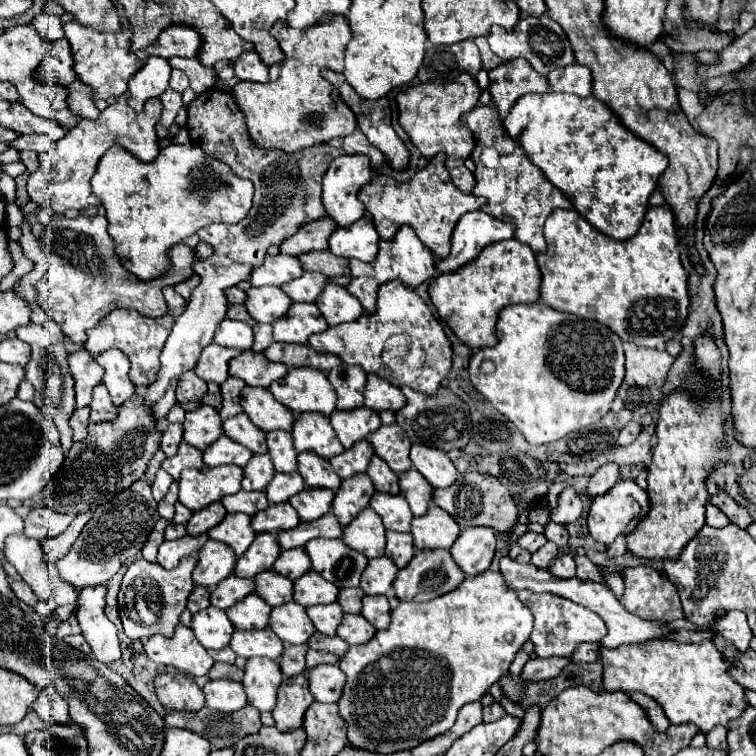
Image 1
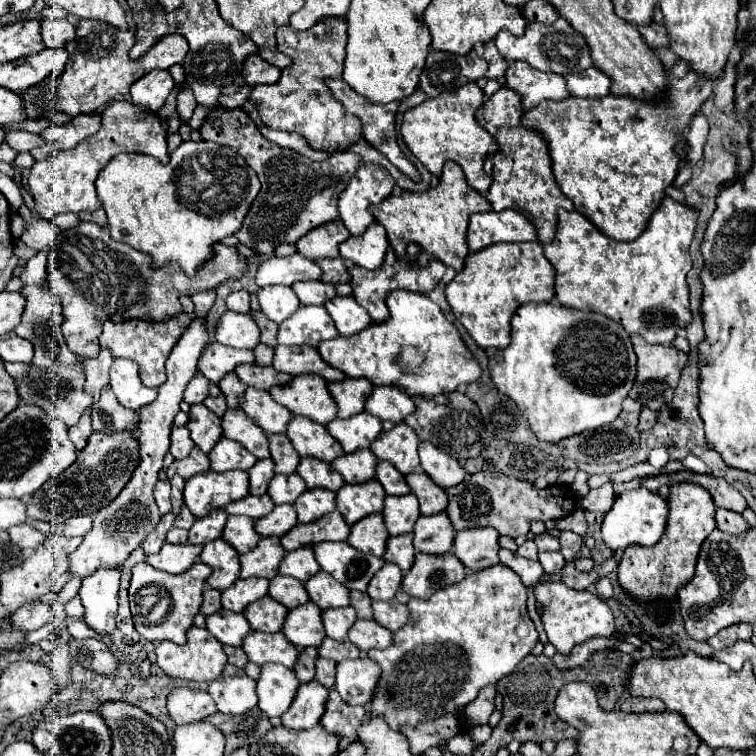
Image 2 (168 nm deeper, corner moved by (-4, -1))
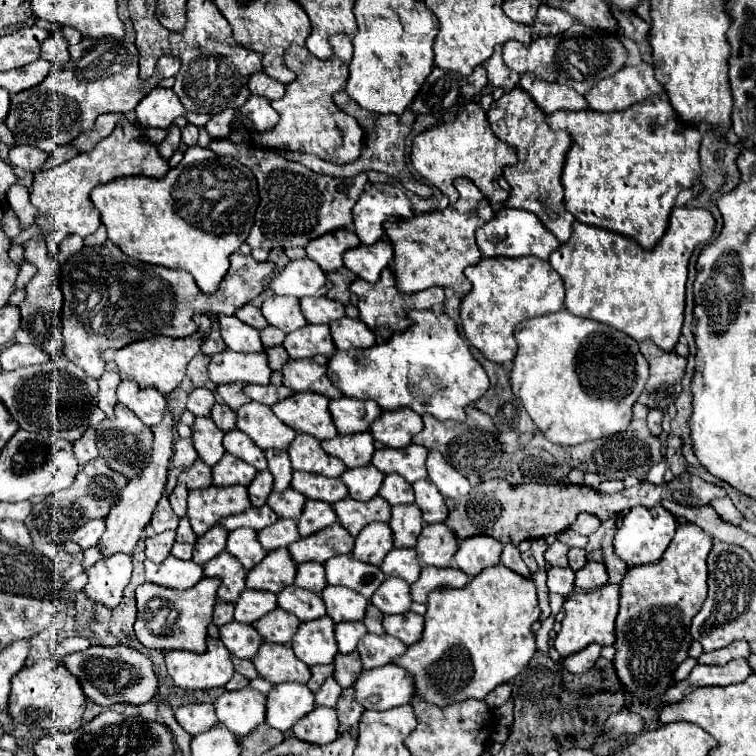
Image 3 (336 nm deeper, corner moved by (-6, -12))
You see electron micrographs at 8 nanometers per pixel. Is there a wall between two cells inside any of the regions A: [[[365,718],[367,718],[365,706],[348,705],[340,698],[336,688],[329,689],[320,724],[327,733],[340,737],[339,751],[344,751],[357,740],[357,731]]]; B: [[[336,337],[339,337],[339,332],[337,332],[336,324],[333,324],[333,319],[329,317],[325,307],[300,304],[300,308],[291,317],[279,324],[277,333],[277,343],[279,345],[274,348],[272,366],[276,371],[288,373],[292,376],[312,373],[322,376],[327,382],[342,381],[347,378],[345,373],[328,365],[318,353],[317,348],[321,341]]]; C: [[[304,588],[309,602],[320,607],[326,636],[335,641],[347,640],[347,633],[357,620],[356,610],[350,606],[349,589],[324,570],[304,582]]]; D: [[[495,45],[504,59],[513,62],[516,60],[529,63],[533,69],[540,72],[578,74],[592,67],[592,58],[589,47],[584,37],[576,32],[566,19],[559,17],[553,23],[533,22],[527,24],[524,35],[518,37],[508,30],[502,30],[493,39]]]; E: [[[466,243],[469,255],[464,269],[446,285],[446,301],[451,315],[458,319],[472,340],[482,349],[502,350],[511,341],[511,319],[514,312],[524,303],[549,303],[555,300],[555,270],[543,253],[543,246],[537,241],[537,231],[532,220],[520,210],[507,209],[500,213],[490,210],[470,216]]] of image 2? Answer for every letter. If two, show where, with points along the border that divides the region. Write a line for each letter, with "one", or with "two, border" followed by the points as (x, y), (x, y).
A: one
B: two, border (279, 344), (308, 344), (316, 347)
C: two, border (349, 605), (335, 607), (321, 610)
D: one
E: two, border (536, 240), (494, 242), (469, 253)

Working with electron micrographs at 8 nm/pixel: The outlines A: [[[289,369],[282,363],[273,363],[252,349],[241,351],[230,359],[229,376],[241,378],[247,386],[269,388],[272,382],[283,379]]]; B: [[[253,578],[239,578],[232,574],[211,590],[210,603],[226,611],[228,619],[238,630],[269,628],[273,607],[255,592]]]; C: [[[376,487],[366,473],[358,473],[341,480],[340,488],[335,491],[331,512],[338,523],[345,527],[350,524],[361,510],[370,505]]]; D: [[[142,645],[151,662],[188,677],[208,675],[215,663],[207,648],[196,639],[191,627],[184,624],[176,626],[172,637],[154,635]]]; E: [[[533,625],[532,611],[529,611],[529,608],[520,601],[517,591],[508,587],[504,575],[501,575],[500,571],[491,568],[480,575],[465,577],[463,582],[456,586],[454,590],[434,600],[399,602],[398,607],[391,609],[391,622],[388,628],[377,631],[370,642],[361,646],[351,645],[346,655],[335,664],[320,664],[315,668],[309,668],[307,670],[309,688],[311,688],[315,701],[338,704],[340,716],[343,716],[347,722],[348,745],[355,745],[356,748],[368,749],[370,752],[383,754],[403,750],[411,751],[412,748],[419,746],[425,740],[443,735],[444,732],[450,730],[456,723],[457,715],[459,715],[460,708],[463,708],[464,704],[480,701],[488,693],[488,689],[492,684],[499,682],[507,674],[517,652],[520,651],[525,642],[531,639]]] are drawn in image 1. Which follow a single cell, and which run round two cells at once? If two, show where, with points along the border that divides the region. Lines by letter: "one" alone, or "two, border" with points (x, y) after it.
A: one
B: two, border (254, 592), (234, 603), (226, 611)
C: one
D: one
E: two, border (338, 662), (346, 679), (342, 694), (337, 702)

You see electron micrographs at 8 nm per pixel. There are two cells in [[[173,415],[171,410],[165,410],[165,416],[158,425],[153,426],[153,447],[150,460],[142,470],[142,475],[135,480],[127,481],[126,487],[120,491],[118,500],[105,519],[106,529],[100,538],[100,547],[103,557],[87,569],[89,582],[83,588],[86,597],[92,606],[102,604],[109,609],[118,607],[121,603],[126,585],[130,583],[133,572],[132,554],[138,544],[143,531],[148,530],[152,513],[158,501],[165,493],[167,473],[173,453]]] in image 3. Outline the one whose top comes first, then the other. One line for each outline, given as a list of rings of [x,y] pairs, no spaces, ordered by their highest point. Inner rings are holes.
[[[167,408],[162,422],[152,428],[154,438],[151,457],[143,468],[142,475],[135,480],[127,481],[126,487],[120,491],[118,500],[105,519],[106,529],[97,544],[103,557],[112,556],[117,552],[132,555],[143,531],[148,530],[152,513],[165,493],[173,453],[172,427],[173,415]]]
[[[117,552],[101,557],[86,572],[89,582],[83,591],[92,606],[102,604],[113,609],[121,603],[126,585],[130,583],[133,558],[129,554]]]

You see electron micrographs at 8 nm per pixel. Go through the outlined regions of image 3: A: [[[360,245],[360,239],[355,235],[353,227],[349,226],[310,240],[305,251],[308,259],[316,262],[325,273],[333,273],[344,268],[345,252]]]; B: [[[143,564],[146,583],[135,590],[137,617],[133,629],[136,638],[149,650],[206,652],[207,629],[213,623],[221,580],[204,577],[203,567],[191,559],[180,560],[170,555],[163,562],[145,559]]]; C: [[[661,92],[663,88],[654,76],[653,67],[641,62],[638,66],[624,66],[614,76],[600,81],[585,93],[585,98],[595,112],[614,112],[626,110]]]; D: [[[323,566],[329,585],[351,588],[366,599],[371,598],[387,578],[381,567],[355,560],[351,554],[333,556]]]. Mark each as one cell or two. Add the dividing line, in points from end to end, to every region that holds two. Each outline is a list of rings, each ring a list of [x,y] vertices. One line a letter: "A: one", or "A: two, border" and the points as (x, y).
A: one
B: two, border (203, 577), (188, 589), (174, 589), (163, 587), (150, 581), (146, 582)
C: one
D: one

